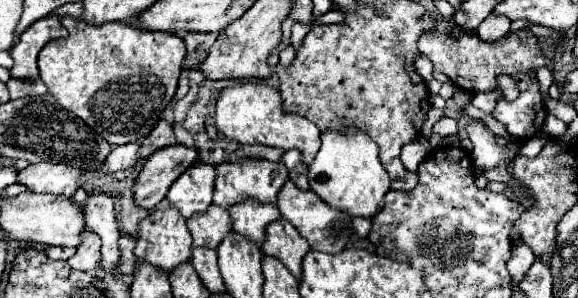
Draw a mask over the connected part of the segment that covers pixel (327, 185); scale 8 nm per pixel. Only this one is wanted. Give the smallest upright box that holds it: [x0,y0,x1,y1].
[308,126,390,216]

